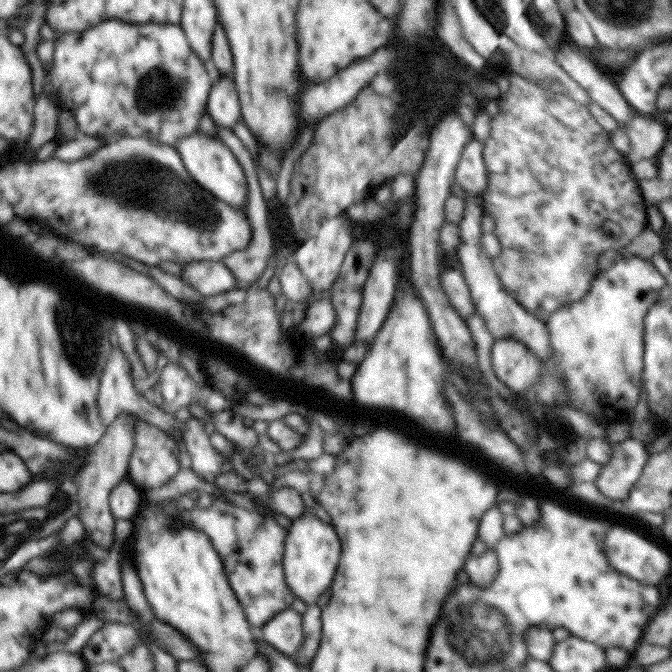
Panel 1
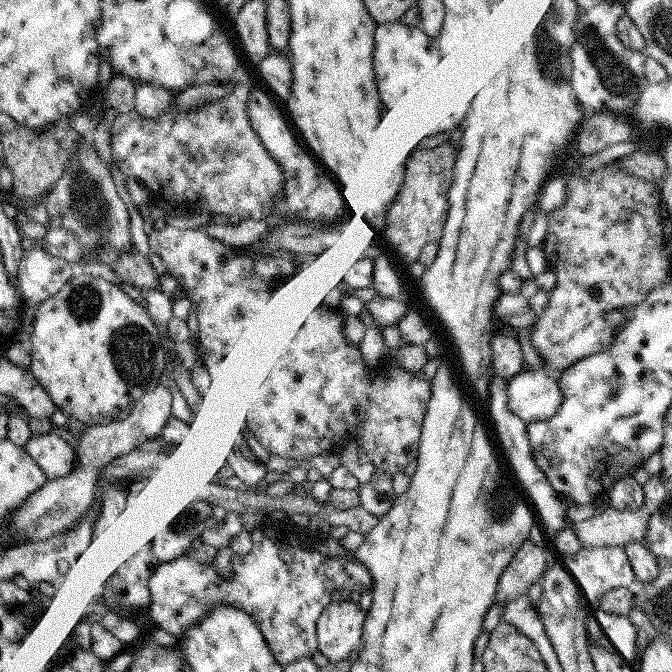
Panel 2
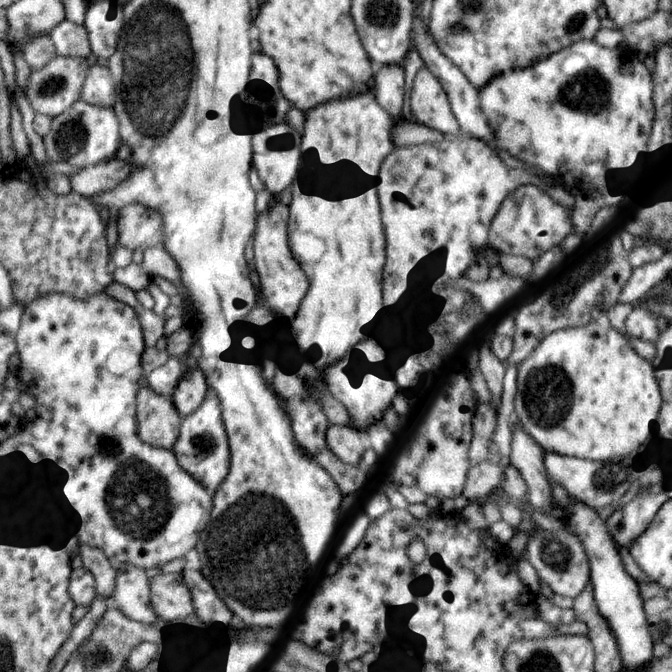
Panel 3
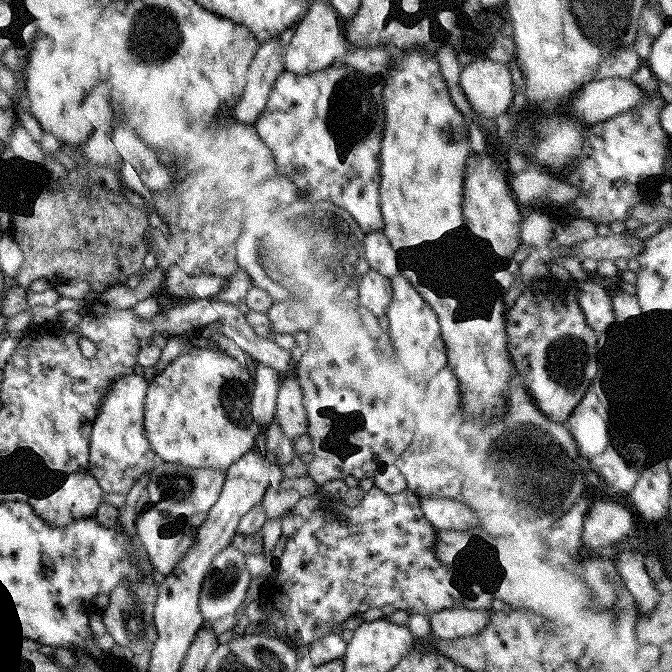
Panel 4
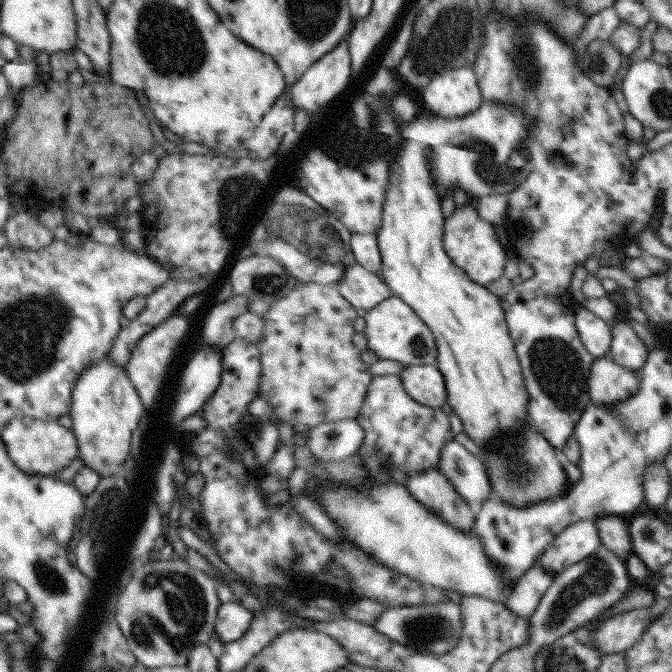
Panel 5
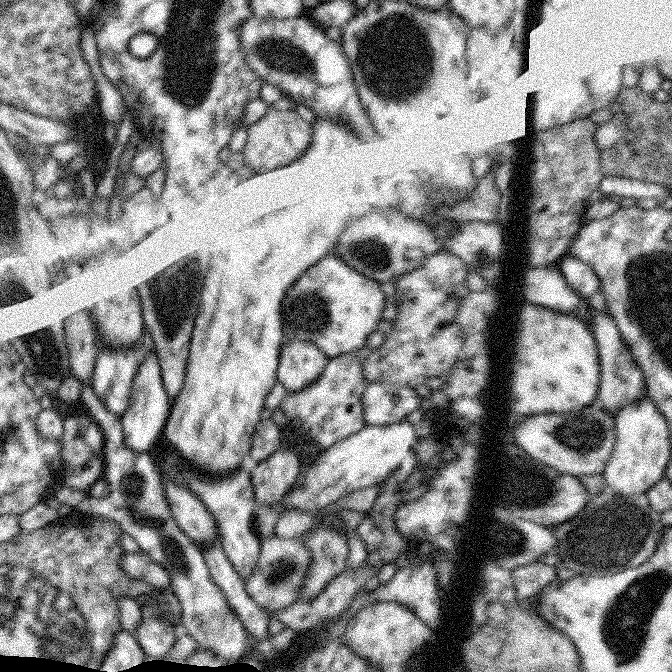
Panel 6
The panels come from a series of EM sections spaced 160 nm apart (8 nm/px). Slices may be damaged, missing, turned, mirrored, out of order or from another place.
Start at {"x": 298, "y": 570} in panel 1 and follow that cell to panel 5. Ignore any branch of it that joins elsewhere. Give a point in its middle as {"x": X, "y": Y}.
{"x": 308, "y": 653}

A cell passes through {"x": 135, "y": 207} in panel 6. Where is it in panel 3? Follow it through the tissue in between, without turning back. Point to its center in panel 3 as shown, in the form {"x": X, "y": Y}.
{"x": 188, "y": 395}

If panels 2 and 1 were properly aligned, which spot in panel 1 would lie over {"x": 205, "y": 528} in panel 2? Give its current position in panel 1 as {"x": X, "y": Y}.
{"x": 165, "y": 485}

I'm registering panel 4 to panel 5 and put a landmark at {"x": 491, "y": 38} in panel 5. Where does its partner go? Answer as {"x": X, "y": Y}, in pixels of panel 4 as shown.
{"x": 536, "y": 32}

